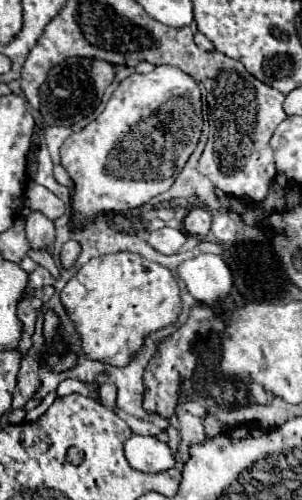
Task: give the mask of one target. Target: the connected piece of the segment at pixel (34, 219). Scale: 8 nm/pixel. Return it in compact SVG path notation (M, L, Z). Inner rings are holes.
M33 211L25 223L27 239L33 249L47 249L55 241L53 221L47 219L41 211Z

